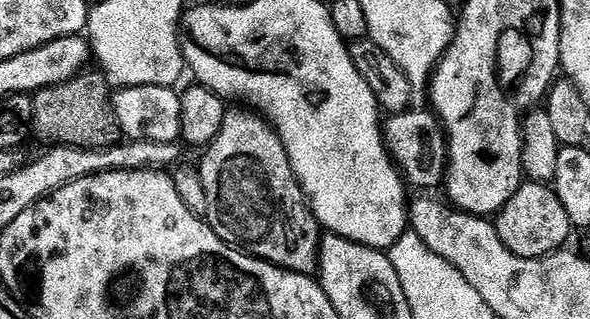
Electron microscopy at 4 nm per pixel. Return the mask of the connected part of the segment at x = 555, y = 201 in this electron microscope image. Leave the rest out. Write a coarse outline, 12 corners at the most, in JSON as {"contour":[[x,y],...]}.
{"contour":[[521,184],[494,224],[505,247],[547,258],[574,233],[555,188]]}

